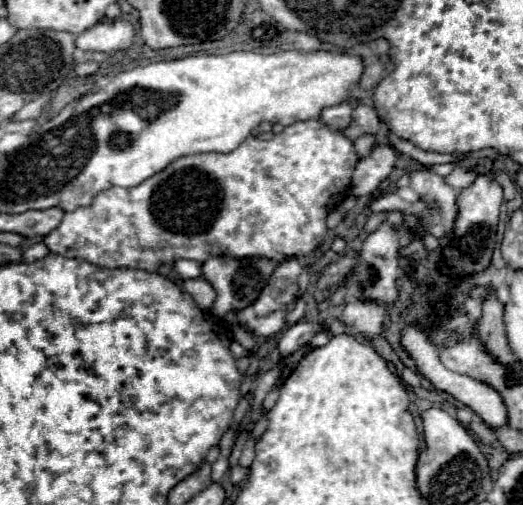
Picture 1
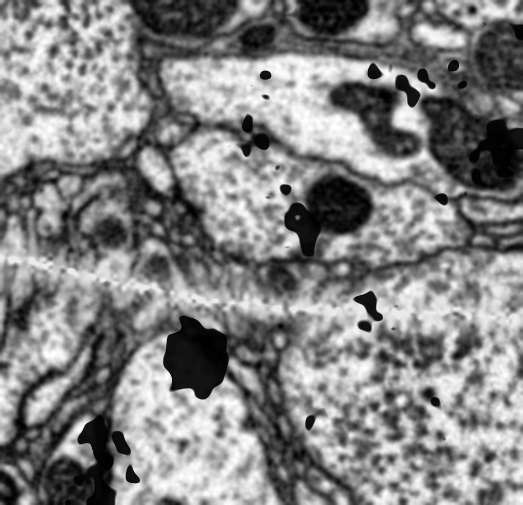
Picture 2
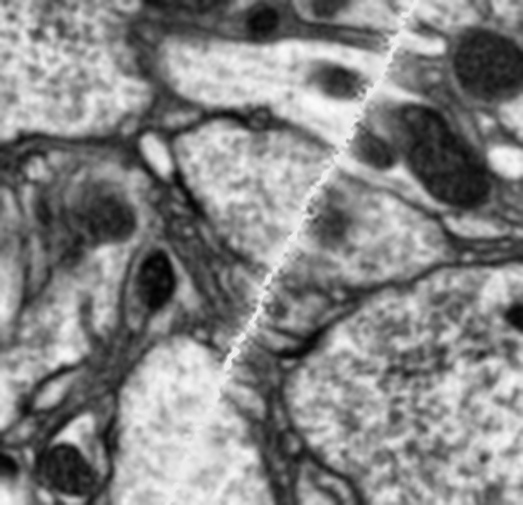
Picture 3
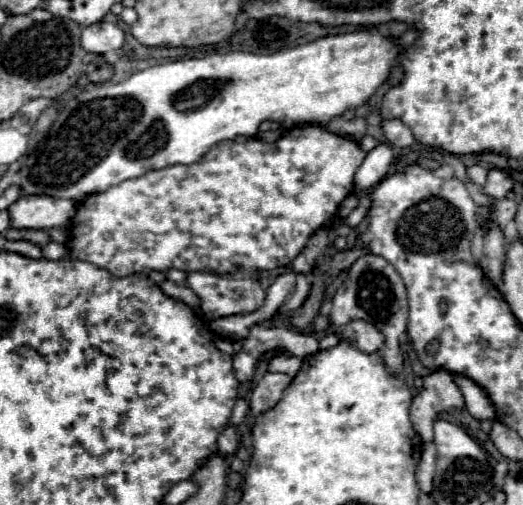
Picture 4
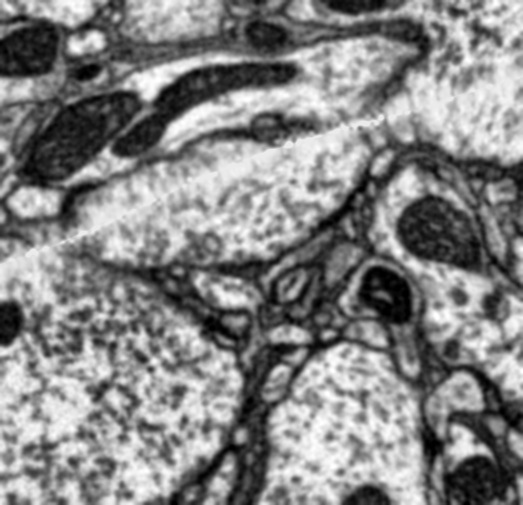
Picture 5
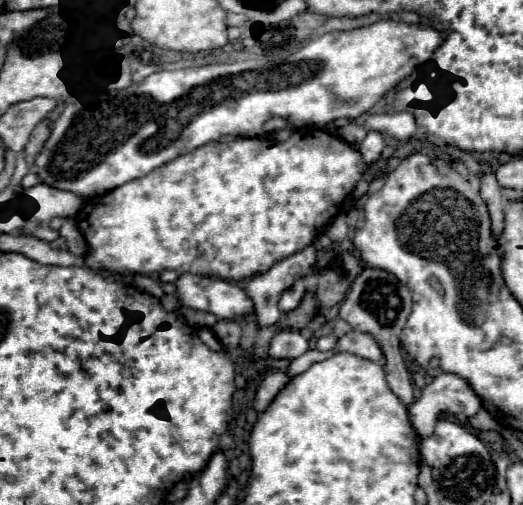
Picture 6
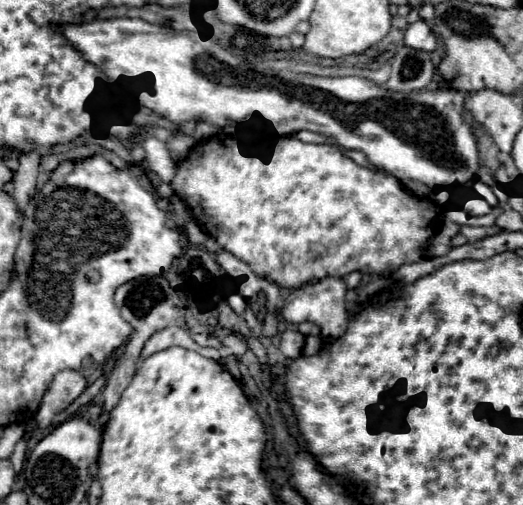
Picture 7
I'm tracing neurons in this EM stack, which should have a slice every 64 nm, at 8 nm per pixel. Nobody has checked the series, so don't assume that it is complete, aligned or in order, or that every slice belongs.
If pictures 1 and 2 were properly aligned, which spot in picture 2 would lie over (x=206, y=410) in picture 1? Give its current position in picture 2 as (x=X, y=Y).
(x=310, y=407)

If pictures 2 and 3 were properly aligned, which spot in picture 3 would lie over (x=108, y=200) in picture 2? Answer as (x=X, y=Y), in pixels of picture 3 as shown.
(x=106, y=181)

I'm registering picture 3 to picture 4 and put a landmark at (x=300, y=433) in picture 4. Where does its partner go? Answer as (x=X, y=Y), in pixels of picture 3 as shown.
(x=215, y=448)

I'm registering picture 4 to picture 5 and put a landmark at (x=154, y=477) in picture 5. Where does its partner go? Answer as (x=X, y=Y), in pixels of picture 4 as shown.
(x=142, y=477)

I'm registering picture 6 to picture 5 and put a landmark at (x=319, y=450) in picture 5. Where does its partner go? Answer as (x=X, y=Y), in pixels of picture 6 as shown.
(x=301, y=468)

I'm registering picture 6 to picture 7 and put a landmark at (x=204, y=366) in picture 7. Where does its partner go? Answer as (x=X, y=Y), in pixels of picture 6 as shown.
(x=316, y=374)

